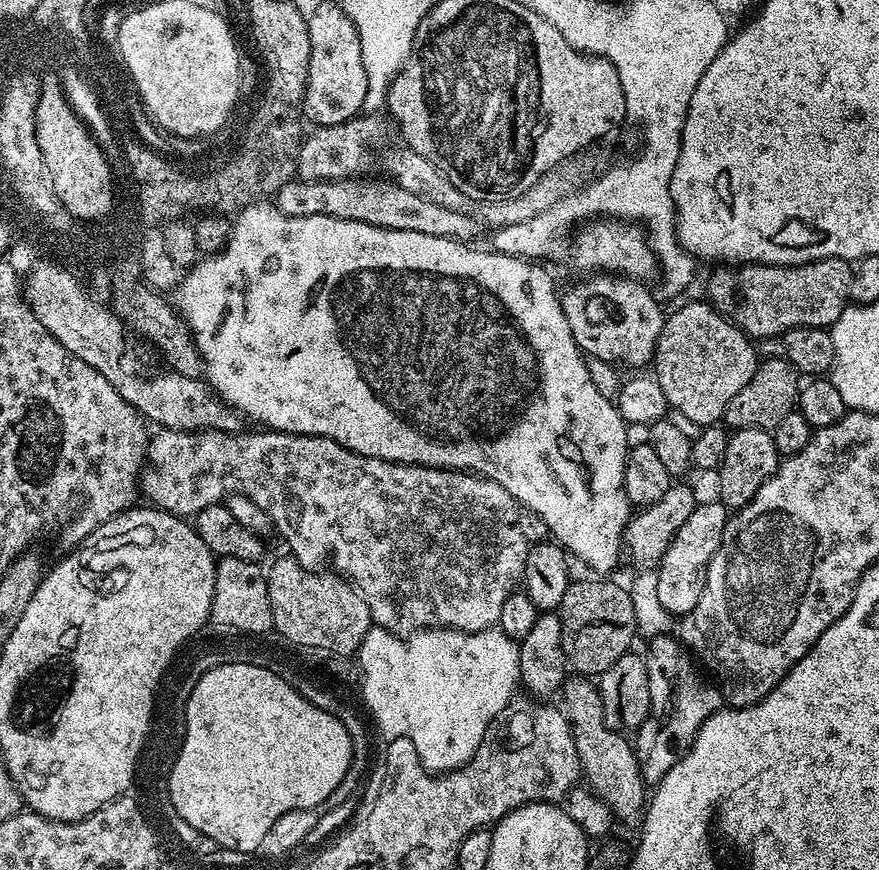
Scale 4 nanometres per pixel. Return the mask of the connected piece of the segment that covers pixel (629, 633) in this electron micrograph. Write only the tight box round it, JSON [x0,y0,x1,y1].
[558,578,638,678]

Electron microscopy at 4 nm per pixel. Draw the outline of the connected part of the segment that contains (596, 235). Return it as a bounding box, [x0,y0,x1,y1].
[572,218,657,282]

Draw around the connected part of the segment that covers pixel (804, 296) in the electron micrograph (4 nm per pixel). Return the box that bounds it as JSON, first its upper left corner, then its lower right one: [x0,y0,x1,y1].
[706,258,852,338]

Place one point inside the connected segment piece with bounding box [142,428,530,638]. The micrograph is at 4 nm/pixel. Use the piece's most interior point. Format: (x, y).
(427, 547)

